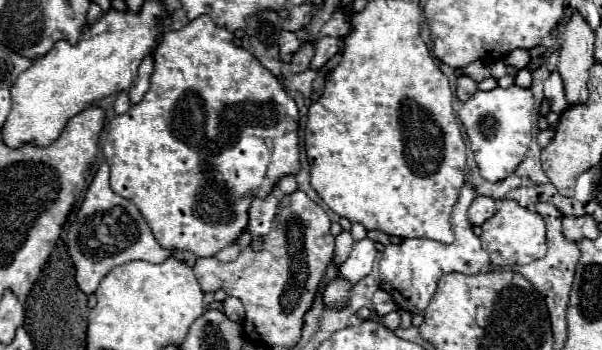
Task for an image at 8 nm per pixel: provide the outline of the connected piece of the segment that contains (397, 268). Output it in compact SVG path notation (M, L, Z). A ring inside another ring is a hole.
M467 181L459 193L459 203L455 205L451 215L451 225L455 233L455 241L451 245L443 245L431 239L405 239L399 245L391 243L385 247L383 259L379 263L381 289L385 289L401 309L411 313L423 313L437 291L439 279L453 271L463 275L477 275L477 273L487 273L491 269L489 255L481 247L481 241L473 233L473 225L467 219L467 209L475 201L475 197L477 197L475 185Z

